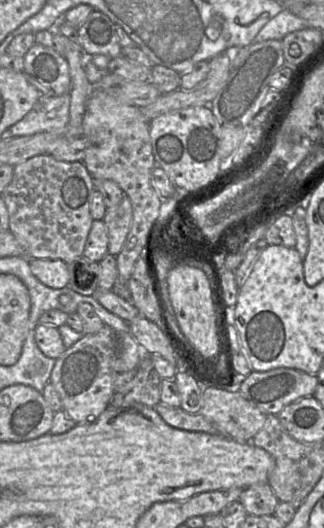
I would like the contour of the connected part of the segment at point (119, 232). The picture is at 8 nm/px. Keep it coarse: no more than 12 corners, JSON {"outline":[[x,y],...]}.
{"outline":[[129,197],[107,208],[108,254],[121,251],[133,222]]}

